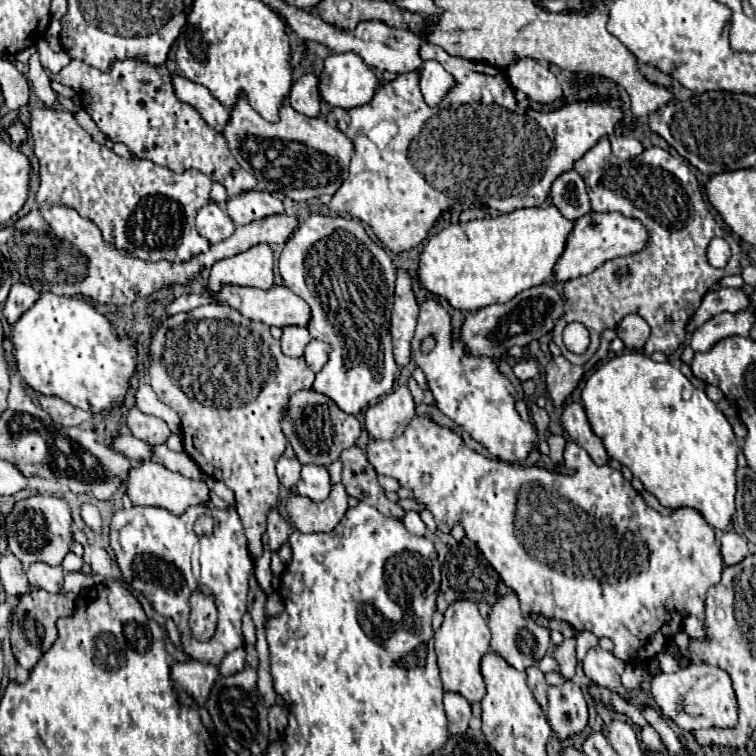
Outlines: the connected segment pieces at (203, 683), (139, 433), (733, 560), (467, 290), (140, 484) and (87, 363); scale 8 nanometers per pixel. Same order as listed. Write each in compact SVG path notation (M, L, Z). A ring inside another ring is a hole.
M198 661L190 663L174 663L172 679L200 705L204 707L210 695L210 689L218 677L218 667L204 665Z
M132 407L128 411L126 425L128 425L128 429L132 431L134 437L138 437L138 439L142 439L142 441L146 441L150 445L166 443L166 439L170 437L170 429L168 429L168 425L162 419L144 415L136 407Z
M724 531L720 539L720 551L722 551L722 559L726 565L736 565L748 555L748 545L742 535L734 531Z
M554 205L526 207L490 219L446 225L430 237L420 255L420 281L426 291L444 297L462 311L506 303L520 291L554 279L554 265L566 249L572 227L574 221L566 219Z
M146 459L146 461L140 461L138 465L130 467L128 481L126 481L126 495L134 505L144 505L144 507L152 505L152 507L170 509L172 513L184 513L186 507L208 501L208 485L202 481L190 481L190 479L182 477L180 473L166 469L162 463Z
M50 291L42 293L40 299L12 325L14 357L22 379L38 393L56 395L74 407L90 409L100 413L118 405L124 397L128 379L136 369L136 347L132 339L122 339L112 331L112 323L82 299L60 297Z

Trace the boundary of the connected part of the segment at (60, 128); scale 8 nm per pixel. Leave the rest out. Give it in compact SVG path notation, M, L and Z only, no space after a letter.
M50 107L34 109L30 115L30 133L34 137L34 155L38 159L38 177L40 187L36 191L38 203L64 205L76 209L84 219L90 219L100 231L102 239L108 245L116 245L122 251L132 253L144 261L172 261L184 263L194 255L206 253L210 243L196 233L194 219L196 209L210 201L212 181L198 171L174 173L166 167L160 167L148 159L124 159L118 157L106 145L96 143L72 117L72 113L56 111Z

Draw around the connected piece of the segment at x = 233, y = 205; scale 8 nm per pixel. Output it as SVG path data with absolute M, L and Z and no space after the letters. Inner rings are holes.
M258 189L240 193L228 199L226 203L226 213L236 225L248 225L256 219L276 215L282 211L284 211L282 199L278 199L276 195L268 191L258 191Z

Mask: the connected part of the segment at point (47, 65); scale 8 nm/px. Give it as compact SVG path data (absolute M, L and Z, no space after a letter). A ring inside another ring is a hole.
M46 39L38 41L36 51L38 51L38 55L40 55L42 67L44 67L44 69L50 69L52 73L58 73L64 65L68 65L71 61L68 54L66 59L66 53L54 53L54 51L50 48L50 45L48 45L48 41L46 41Z

